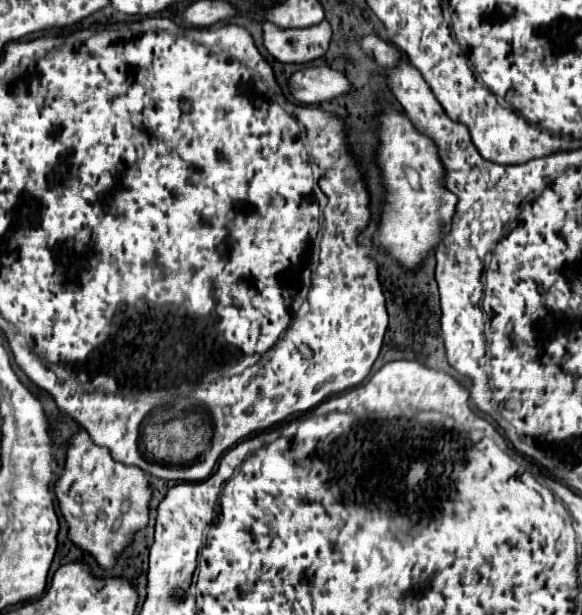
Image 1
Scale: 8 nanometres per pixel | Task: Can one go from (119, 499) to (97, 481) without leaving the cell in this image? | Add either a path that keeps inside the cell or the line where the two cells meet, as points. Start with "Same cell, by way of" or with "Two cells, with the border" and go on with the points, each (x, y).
Same cell, by way of (101, 482)

